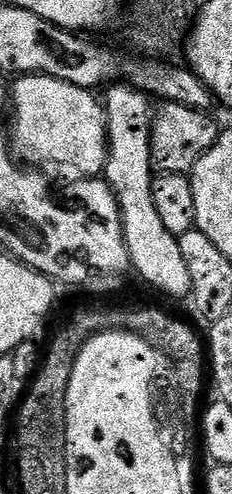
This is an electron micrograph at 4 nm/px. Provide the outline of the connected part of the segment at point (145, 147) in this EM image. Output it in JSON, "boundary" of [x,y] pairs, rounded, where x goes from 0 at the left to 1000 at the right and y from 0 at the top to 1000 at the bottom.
{"boundary":[[[496,172],[457,186],[461,279],[470,312],[453,340],[453,366],[504,399],[530,441],[530,470],[556,504],[578,555],[603,557],[651,581],[720,597],[823,595],[815,536],[780,520],[763,478],[711,464],[711,453],[659,415],[659,340],[651,336],[651,243],[659,209],[612,184],[543,172]]]}

